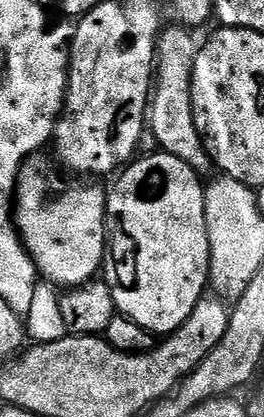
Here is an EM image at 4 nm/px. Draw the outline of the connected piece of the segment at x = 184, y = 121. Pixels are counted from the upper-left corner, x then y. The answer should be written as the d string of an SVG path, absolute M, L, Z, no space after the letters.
M173 24L173 27L162 29L157 40L155 55L155 89L151 94L151 105L147 115L147 130L158 142L160 149L171 156L179 156L183 164L187 164L199 176L205 176L211 170L211 159L205 150L203 140L199 136L199 128L195 128L195 112L193 111L193 65L197 59L199 42L192 38L188 29Z

